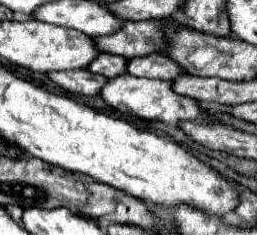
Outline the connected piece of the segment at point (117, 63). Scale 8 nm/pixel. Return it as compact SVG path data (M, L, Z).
M98 54L86 68L92 74L102 74L106 78L114 78L118 74L124 74L126 70L126 58L114 56L114 54Z

